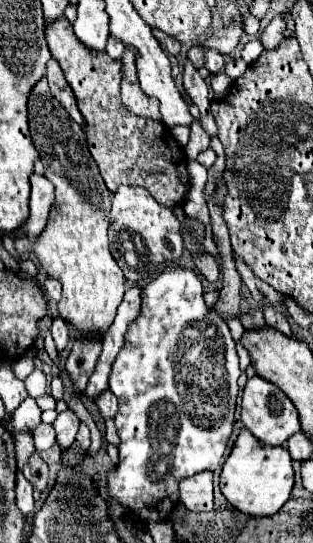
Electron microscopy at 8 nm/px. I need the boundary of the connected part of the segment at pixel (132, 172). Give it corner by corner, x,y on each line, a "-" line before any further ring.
59,17
53,25
45,27
49,51
59,61
87,121
85,133
89,151
99,165
107,189
115,191
119,185
139,185
165,207
181,205
189,191
185,151
177,145
165,125
137,117
123,107
119,97
121,61
113,61
107,53
93,53
85,49
77,37
73,37
73,25
65,17

